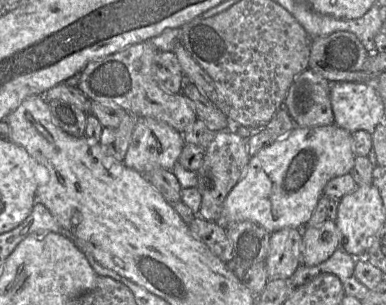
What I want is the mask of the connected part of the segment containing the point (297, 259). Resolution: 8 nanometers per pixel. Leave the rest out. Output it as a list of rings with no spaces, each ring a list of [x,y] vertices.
[[[283,228],[272,232],[265,265],[269,280],[288,279],[301,264],[301,229]]]

